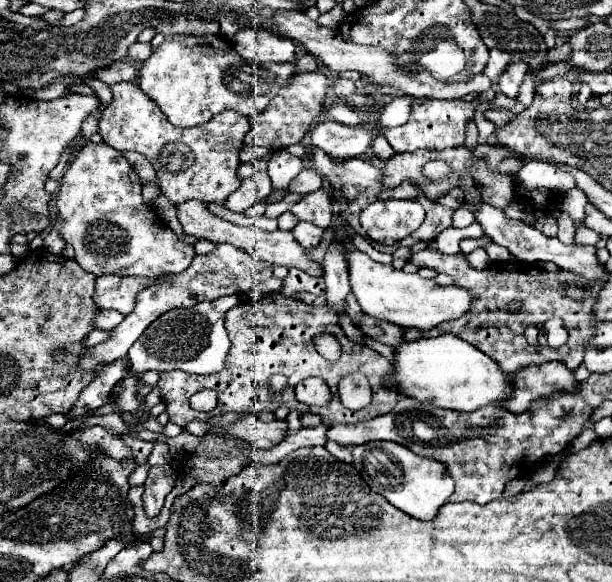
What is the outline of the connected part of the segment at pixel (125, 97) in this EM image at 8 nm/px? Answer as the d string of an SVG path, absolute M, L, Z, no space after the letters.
M116 83L110 85L110 89L114 99L100 119L98 133L104 143L118 151L142 153L152 163L162 193L174 205L190 199L202 201L204 205L224 203L228 195L238 189L238 151L250 129L248 117L236 111L223 111L212 121L182 129L174 127L136 83Z

